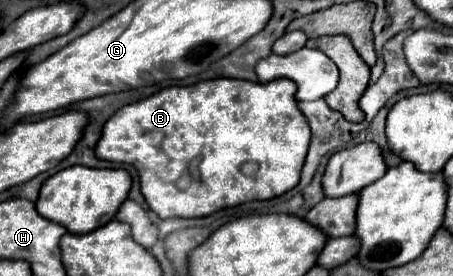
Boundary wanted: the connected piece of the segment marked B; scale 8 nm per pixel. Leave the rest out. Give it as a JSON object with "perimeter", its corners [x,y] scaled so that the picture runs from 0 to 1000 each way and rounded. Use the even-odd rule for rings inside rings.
{"perimeter":[[[483,279],[417,315],[369,315],[325,359],[276,380],[232,446],[210,562],[232,583],[294,598],[307,627],[311,699],[325,743],[355,793],[453,786],[497,750],[558,721],[598,721],[647,685],[660,663],[682,496],[682,446],[656,388],[647,293],[607,286],[598,301],[563,301]],[[550,583],[567,598],[567,620],[554,634],[536,620],[536,598]]]}

